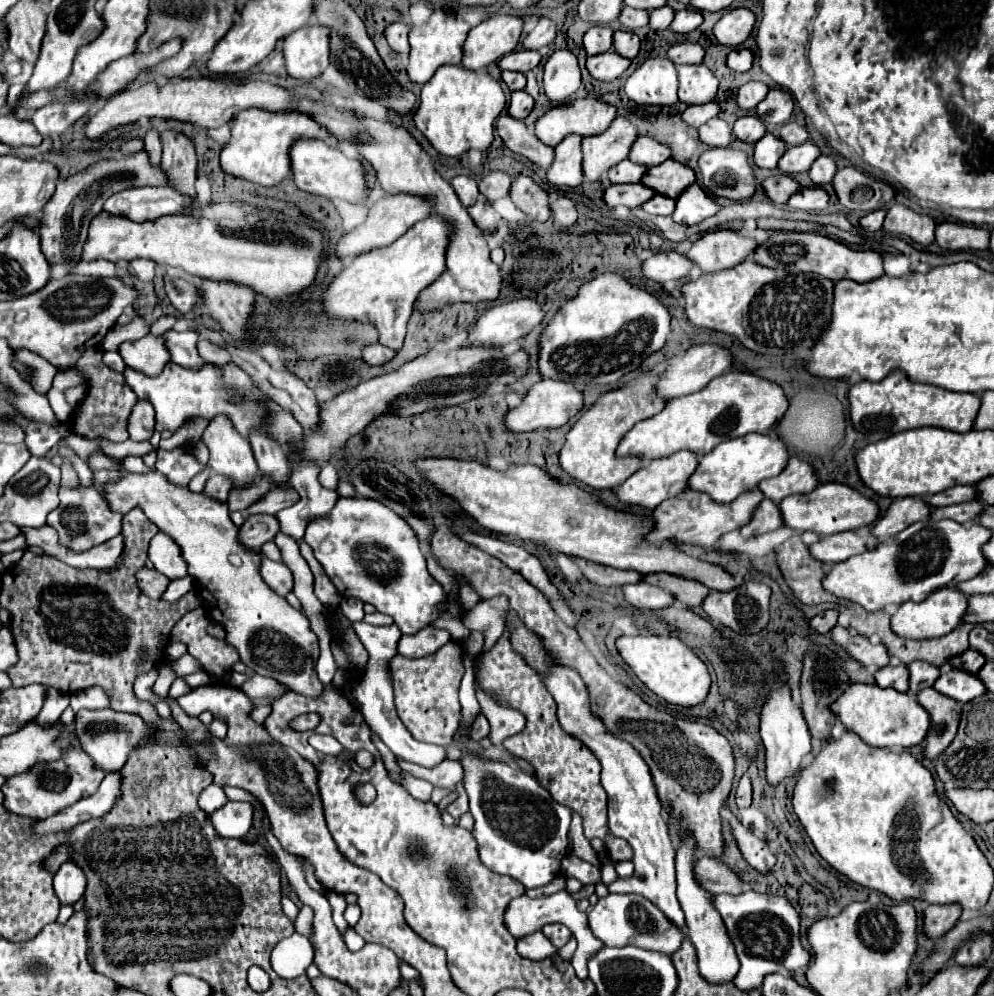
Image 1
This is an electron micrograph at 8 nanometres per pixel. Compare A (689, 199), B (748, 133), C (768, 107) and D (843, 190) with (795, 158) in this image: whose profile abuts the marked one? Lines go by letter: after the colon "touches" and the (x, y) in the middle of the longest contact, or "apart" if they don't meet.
A: apart
B: apart
C: apart
D: apart

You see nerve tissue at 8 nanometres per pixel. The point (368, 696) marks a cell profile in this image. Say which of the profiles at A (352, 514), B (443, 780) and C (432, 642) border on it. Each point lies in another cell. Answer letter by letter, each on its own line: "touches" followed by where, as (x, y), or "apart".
A: touches (398, 627)
B: touches (421, 765)
C: touches (397, 645)

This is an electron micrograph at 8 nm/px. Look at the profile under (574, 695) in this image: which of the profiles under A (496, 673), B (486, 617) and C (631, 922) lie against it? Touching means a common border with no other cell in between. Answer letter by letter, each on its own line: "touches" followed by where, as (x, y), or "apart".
A: touches (575, 738)
B: touches (504, 620)
C: touches (653, 904)

